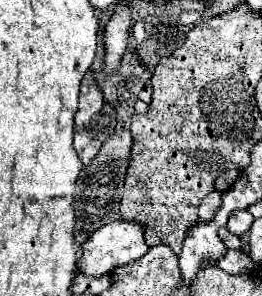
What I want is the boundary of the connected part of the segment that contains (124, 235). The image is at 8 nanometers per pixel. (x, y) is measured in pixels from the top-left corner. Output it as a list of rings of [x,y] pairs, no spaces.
[[[117,220],[117,222],[105,224],[97,232],[93,232],[91,238],[87,238],[87,242],[81,244],[81,256],[77,260],[77,268],[83,274],[89,274],[89,276],[97,278],[101,274],[107,274],[107,272],[115,270],[117,266],[125,266],[133,260],[139,260],[149,250],[143,234],[145,234],[145,226],[139,226],[137,222]]]

